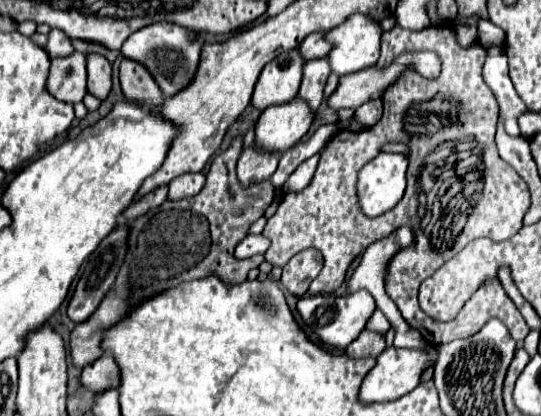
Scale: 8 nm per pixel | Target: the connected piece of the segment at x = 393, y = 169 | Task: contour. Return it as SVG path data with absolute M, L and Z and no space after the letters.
M379 153L359 171L359 203L369 217L383 215L395 207L405 193L409 159L401 153Z

